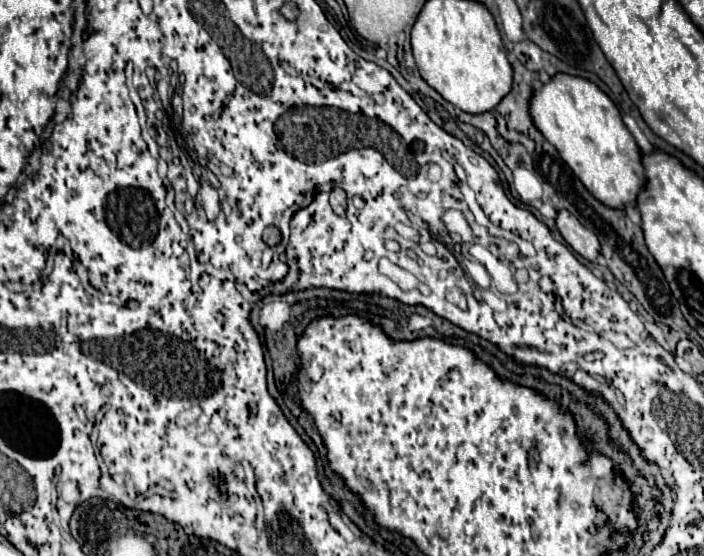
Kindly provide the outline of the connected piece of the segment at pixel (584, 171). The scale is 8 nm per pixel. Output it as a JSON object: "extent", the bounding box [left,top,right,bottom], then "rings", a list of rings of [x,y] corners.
{"extent":[529,72,643,208],"rings":[[[557,72],[549,82],[533,88],[529,114],[535,128],[557,148],[561,158],[597,200],[611,204],[611,208],[623,208],[627,202],[635,204],[635,192],[643,184],[639,146],[625,128],[619,108],[597,84],[581,76]]]}

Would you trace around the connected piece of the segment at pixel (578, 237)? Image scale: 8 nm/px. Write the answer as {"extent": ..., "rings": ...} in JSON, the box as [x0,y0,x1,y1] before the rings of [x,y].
{"extent":[557,210,599,262],"rings":[[[559,210],[557,212],[557,230],[559,234],[565,238],[565,242],[575,250],[579,252],[583,258],[595,262],[597,256],[599,256],[599,240],[597,236],[585,228],[571,212],[567,210]]]}

